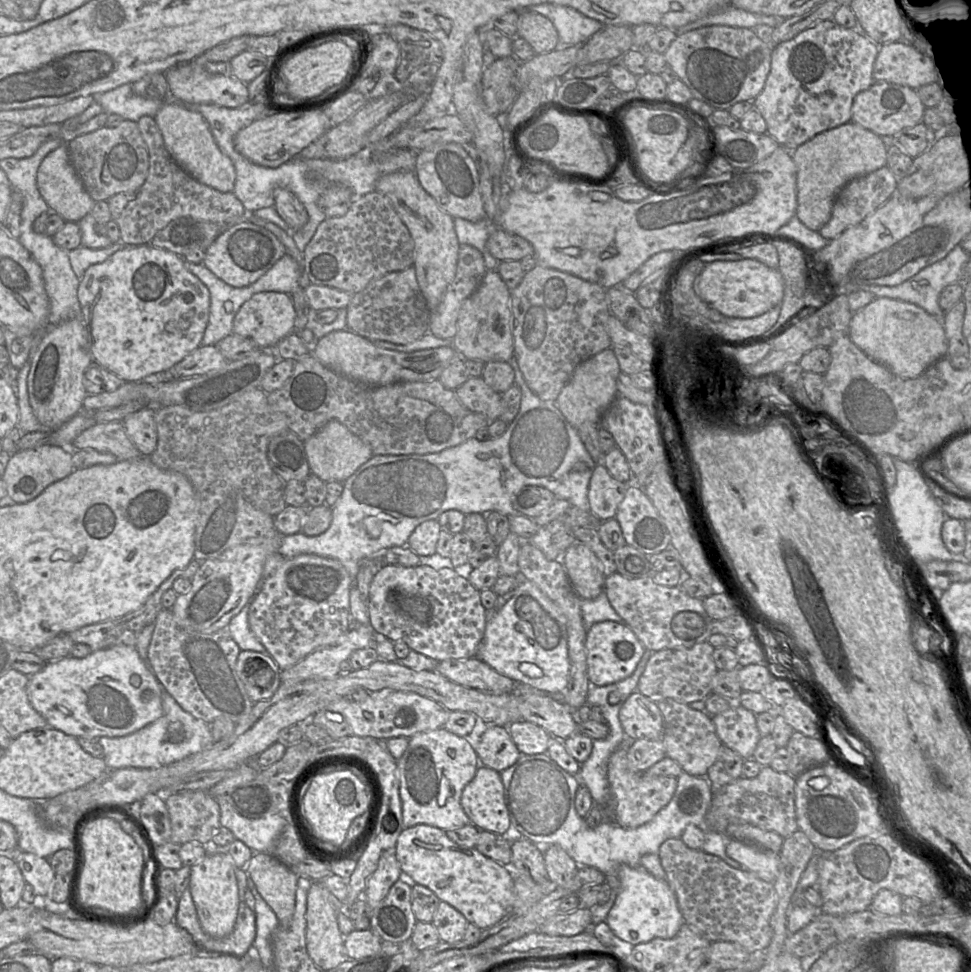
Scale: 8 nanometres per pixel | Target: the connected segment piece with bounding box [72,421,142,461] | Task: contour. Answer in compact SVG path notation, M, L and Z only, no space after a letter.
M119 421L95 423L81 432L72 444L77 449L95 449L113 454L119 461L142 456L128 438L123 423Z

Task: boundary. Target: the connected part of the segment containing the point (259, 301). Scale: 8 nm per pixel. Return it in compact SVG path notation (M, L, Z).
M260 292L240 307L233 319L232 333L254 341L260 349L274 348L281 339L294 332L295 319L296 311L289 294Z

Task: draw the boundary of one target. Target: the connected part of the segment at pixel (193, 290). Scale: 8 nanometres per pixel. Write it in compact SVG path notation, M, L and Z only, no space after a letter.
M150 243L125 246L106 261L88 267L79 280L77 297L92 361L124 382L140 381L155 373L168 372L201 346L209 319L210 295L206 286L186 269L181 256L155 248Z

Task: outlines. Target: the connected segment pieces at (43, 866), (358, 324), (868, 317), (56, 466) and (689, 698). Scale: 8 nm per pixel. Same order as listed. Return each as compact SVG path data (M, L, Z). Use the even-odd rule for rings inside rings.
M21 852L17 859L26 883L30 884L38 897L47 897L50 893L55 872L48 858L42 858L32 853Z
M413 266L387 273L351 295L346 312L347 329L369 340L408 344L429 332L430 311Z
M887 297L875 298L862 309L854 312L848 327L851 341L867 356L888 367L902 378L916 378L930 365L947 356L948 340L943 323L919 306Z
M50 443L36 448L19 450L6 456L3 480L7 494L15 503L26 503L35 499L50 484L68 476L73 471L72 455L62 447Z
M705 641L691 648L672 648L653 652L639 679L637 691L654 702L674 699L679 703L691 704L705 700L713 693L713 678L718 672L713 659L714 650L715 648Z

